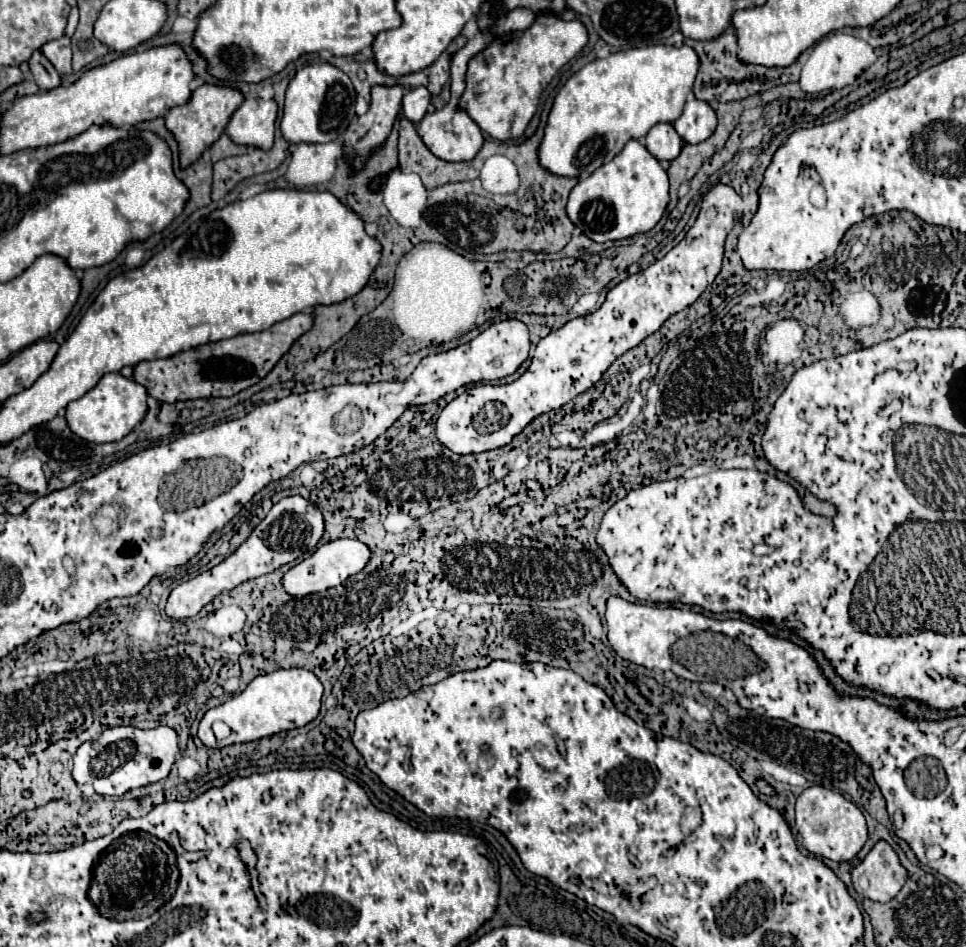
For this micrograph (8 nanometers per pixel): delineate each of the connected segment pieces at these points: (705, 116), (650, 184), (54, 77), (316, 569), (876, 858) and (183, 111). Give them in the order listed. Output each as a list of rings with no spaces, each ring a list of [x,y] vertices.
[[[689,99],[673,127],[683,141],[687,141],[689,145],[697,145],[713,135],[717,127],[717,117],[715,111],[705,101]]]
[[[629,141],[613,161],[579,181],[567,203],[569,219],[593,241],[617,241],[651,231],[669,203],[669,179],[659,161],[639,141]]]
[[[41,51],[33,53],[33,57],[29,59],[29,67],[31,67],[35,83],[39,85],[41,91],[51,91],[61,85],[61,75],[57,73],[57,69],[51,65],[51,61]]]
[[[357,539],[329,541],[329,543],[321,545],[311,557],[307,557],[299,565],[291,567],[287,571],[287,575],[283,577],[283,587],[293,597],[305,597],[305,595],[311,595],[311,593],[327,591],[331,587],[343,585],[351,575],[357,575],[359,571],[363,571],[365,565],[369,563],[369,559],[371,559],[369,547],[361,541],[357,541]]]
[[[877,841],[867,857],[853,869],[853,887],[861,897],[889,903],[909,879],[897,851],[887,841]]]
[[[201,85],[191,93],[191,99],[185,105],[173,107],[165,115],[165,127],[171,131],[173,139],[179,145],[179,165],[181,165],[181,169],[187,169],[189,165],[193,165],[201,157],[201,153],[205,149],[209,149],[221,137],[221,133],[229,125],[231,115],[235,113],[235,109],[241,103],[243,103],[243,95],[235,89]]]

